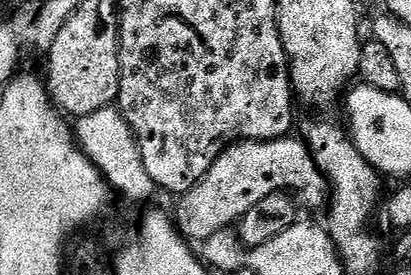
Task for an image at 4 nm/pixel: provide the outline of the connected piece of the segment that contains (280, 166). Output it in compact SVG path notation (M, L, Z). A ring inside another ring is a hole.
M295 138L232 142L213 161L203 180L178 196L173 222L179 234L202 245L217 233L234 228L259 202L275 192L290 193L303 207L322 208L329 199L327 180L317 169L306 142Z

